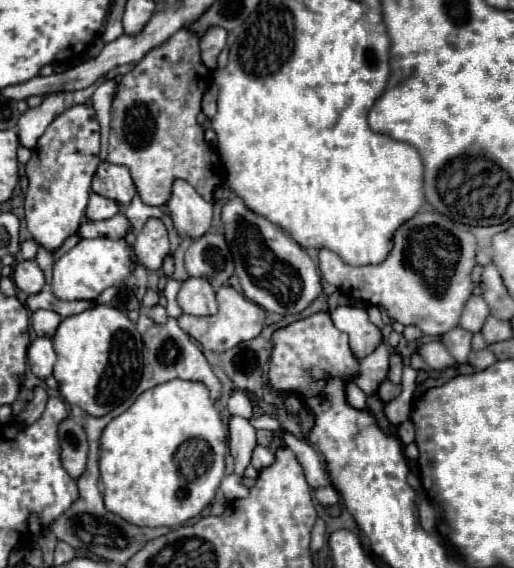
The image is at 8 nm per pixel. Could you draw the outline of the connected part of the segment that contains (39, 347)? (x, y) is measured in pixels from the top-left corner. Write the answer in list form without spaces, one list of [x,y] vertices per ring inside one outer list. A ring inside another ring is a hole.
[[[37,337],[29,347],[29,367],[35,377],[47,379],[53,373],[53,365],[57,361],[57,355],[53,351],[51,339]]]

